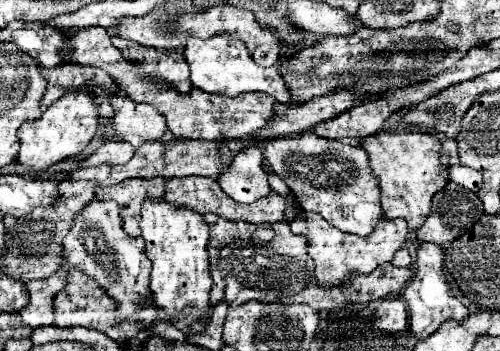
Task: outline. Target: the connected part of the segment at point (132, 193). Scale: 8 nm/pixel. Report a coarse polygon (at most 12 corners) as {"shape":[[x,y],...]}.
{"shape":[[130,178],[98,190],[120,204],[124,230],[141,235],[142,203],[162,196],[164,178]]}

